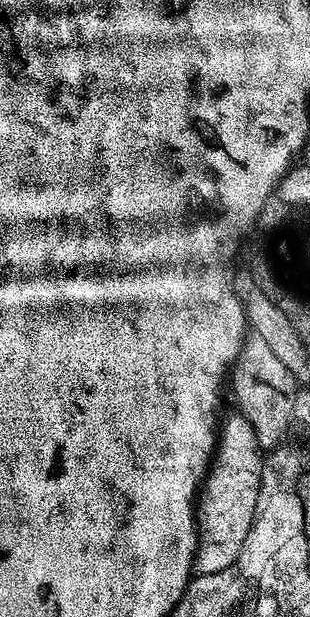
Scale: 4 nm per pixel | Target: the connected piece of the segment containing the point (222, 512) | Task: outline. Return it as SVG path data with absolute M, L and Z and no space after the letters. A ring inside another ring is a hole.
M233 414L218 428L218 439L210 467L202 481L198 499L194 504L194 517L198 529L198 543L194 559L196 576L218 574L238 558L246 534L254 522L258 502L262 449L250 422L245 416Z

